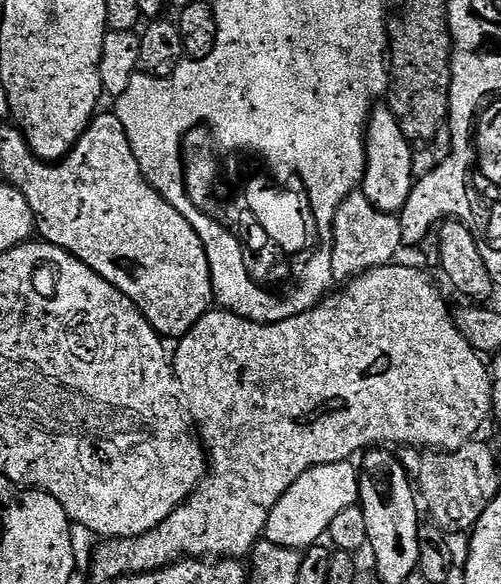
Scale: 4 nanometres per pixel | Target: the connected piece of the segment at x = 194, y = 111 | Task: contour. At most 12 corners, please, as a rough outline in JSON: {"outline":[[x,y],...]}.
{"outline":[[206,57],[134,74],[116,113],[150,186],[185,211],[178,139],[206,119]]}

